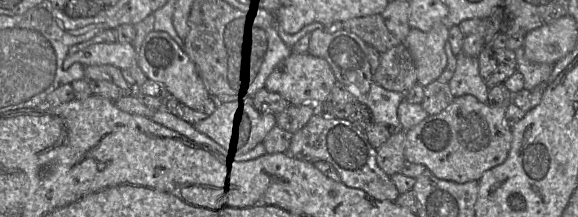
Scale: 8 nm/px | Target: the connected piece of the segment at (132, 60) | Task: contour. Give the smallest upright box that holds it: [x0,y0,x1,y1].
[63,44,138,70]

